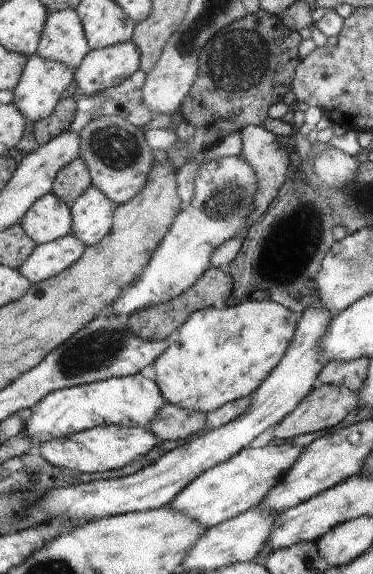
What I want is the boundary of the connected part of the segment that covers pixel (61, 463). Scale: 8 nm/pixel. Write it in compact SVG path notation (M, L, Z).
M103 425L77 432L73 436L47 440L40 443L39 447L41 458L54 467L95 474L95 472L123 468L135 458L145 456L158 443L159 439L147 428Z

